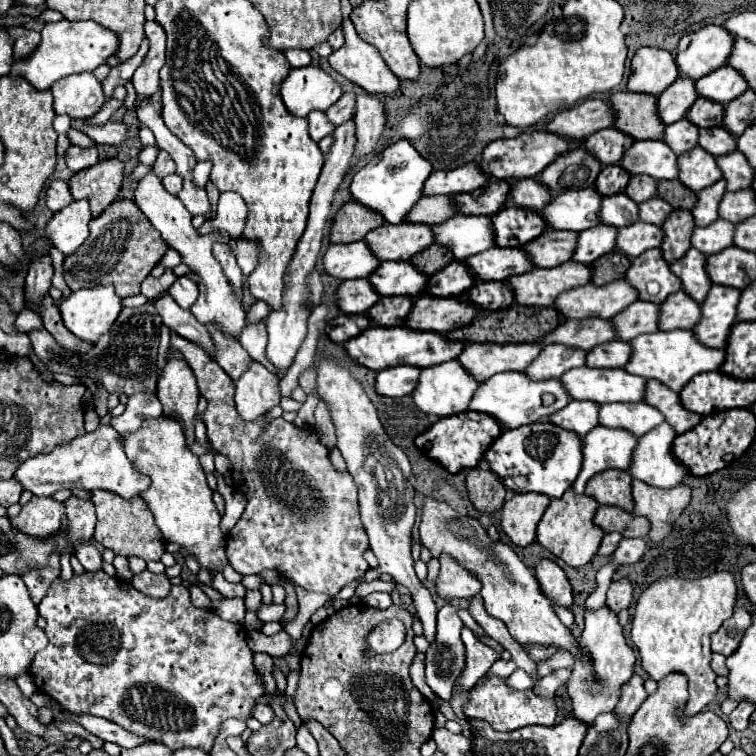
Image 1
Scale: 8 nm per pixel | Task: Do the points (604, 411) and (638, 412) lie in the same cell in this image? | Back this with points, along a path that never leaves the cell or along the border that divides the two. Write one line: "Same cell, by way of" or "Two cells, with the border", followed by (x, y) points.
Same cell, by way of (622, 414)

